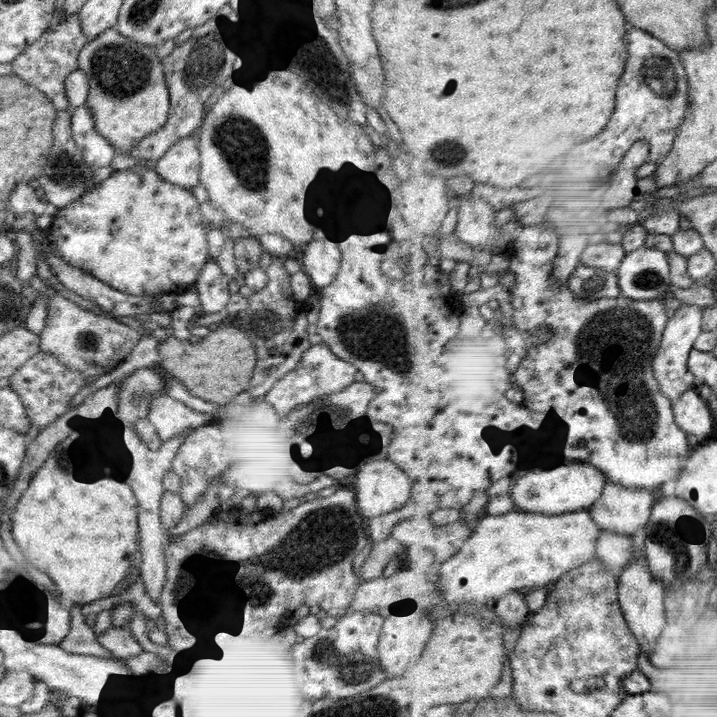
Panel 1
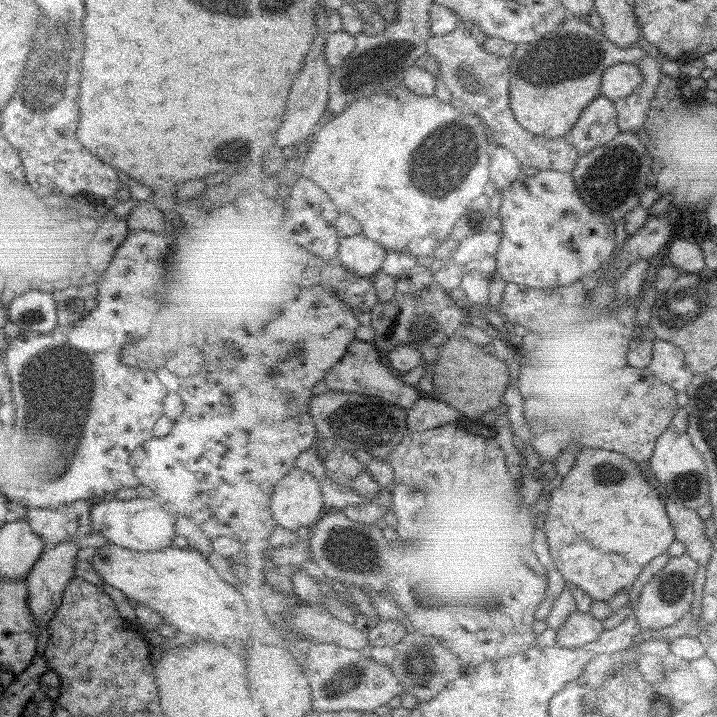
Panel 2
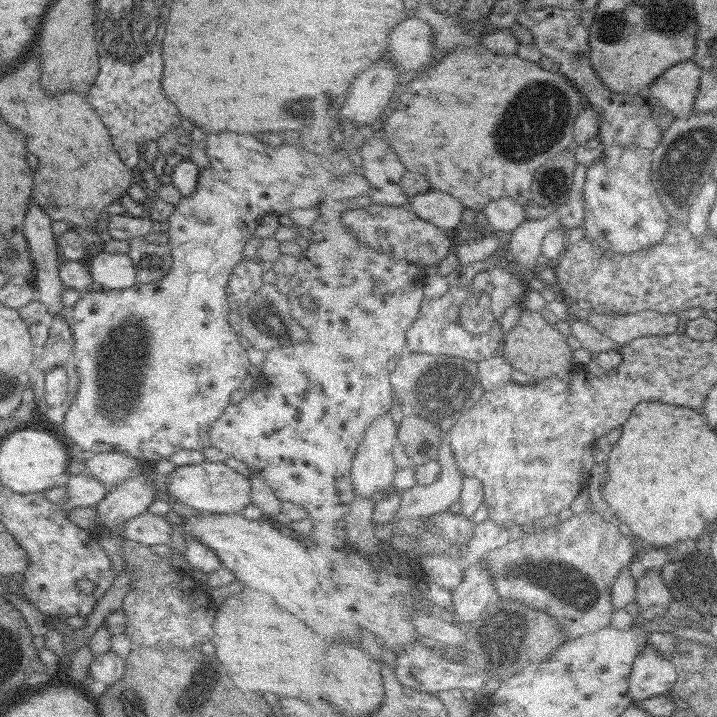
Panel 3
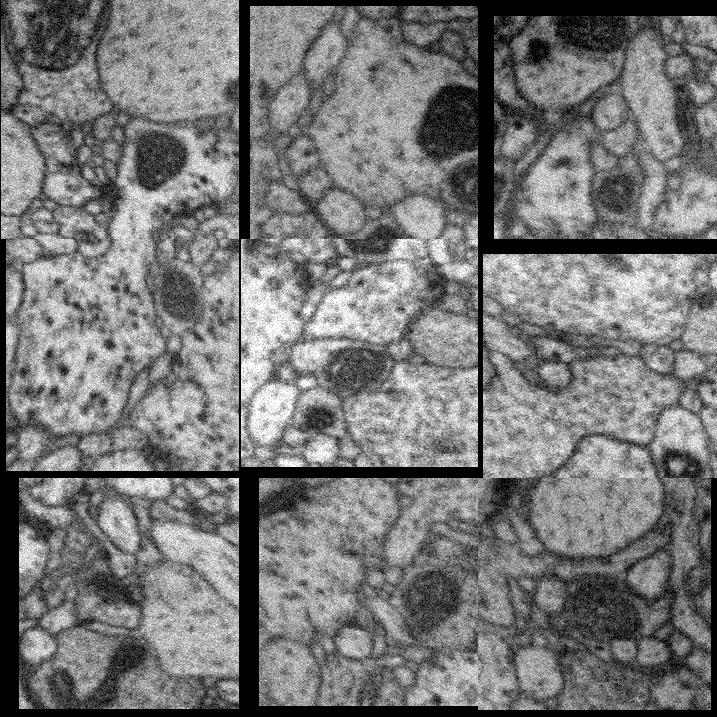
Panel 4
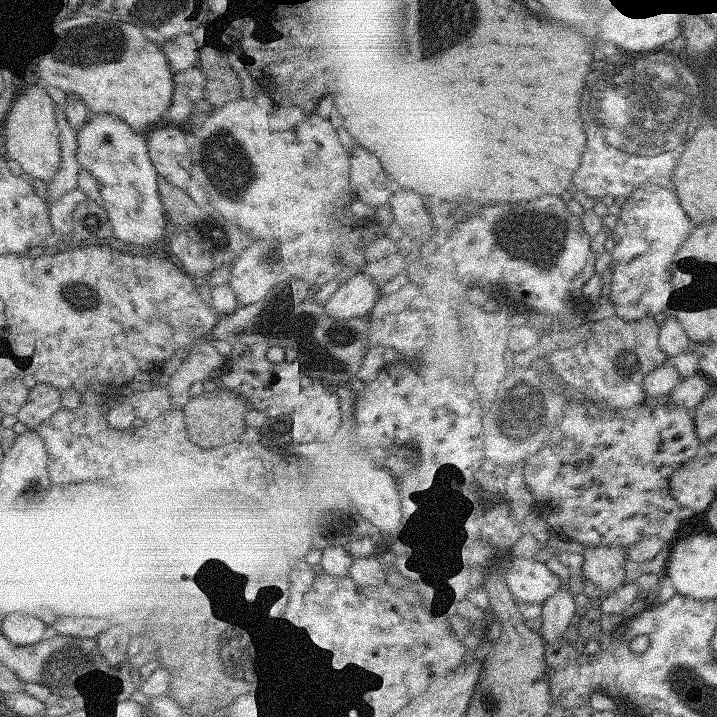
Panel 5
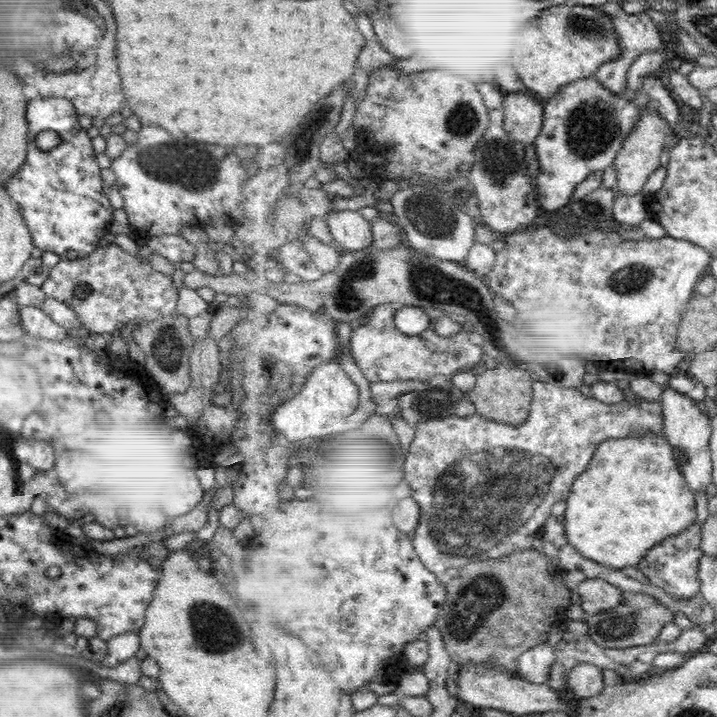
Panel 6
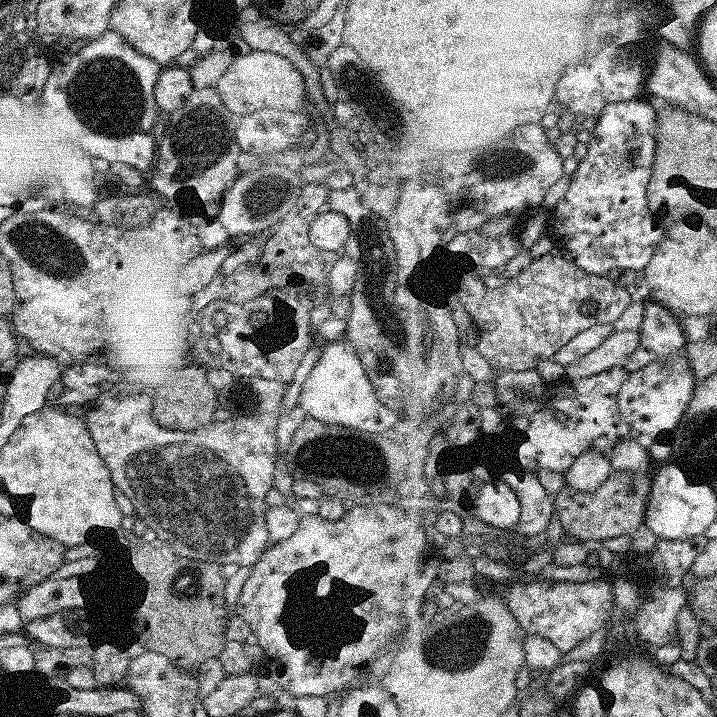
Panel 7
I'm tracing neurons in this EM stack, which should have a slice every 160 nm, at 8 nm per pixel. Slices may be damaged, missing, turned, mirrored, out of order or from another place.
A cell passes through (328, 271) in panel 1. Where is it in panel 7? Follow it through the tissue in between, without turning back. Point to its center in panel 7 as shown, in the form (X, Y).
(327, 233)

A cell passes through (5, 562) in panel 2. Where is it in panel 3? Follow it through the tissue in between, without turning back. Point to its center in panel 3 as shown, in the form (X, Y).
(84, 491)

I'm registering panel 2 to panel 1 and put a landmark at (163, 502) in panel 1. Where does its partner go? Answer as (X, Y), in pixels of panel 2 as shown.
(519, 514)

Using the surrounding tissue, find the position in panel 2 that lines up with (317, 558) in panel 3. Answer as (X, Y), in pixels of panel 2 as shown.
(248, 591)

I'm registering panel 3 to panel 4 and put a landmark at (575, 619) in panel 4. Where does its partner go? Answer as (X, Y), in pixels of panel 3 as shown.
(676, 599)

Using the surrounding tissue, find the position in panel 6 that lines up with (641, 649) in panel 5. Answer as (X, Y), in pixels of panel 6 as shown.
(49, 569)

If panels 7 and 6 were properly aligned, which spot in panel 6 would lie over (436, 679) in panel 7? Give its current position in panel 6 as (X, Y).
(241, 668)

